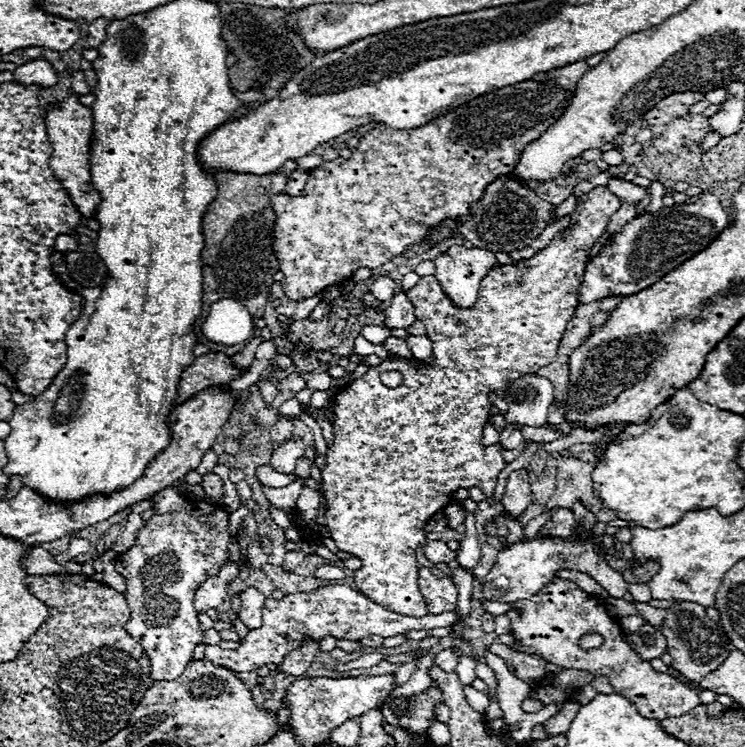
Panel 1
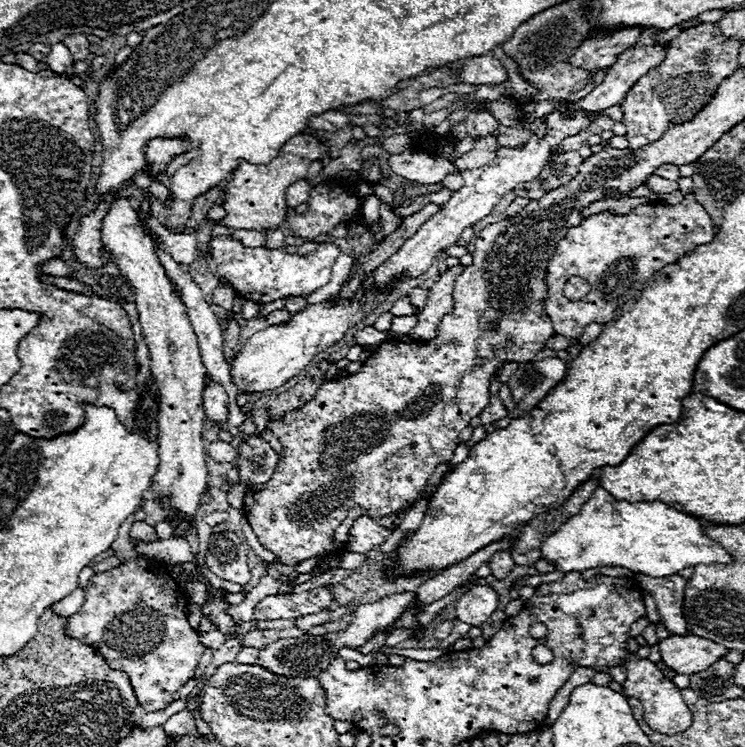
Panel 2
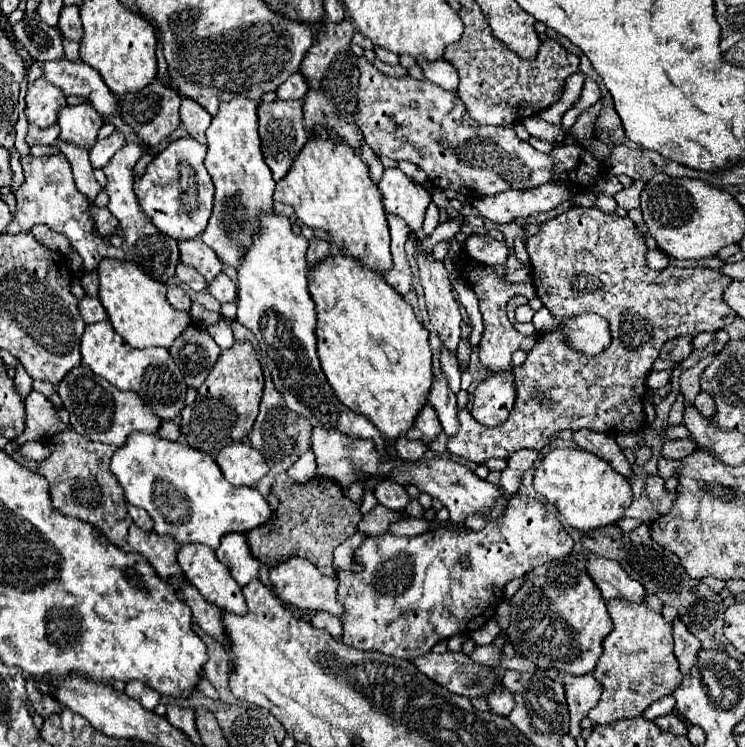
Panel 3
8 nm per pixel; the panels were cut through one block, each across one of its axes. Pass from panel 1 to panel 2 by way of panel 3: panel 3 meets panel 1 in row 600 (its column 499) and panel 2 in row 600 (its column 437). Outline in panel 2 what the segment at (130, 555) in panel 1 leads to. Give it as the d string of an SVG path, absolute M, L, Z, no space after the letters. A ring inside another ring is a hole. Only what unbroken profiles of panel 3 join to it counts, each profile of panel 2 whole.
M128 560L104 574L90 578L84 588L86 600L82 608L68 618L66 634L82 644L92 646L112 670L124 670L134 686L134 694L146 712L162 710L172 704L172 694L178 692L198 668L204 646L192 632L186 620L186 600L174 580L156 568L154 560Z

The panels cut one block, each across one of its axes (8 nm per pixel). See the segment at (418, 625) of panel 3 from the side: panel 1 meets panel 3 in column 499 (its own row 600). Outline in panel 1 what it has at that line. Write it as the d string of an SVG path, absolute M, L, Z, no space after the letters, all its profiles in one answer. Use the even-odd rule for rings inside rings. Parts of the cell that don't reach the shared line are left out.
M554 578L548 582L538 594L532 598L520 600L512 604L512 610L506 612L512 626L514 644L510 646L516 652L528 652L544 658L562 668L574 668L590 672L592 676L606 676L618 694L626 694L638 712L646 718L678 718L678 714L686 714L700 704L698 692L684 686L678 678L670 674L656 672L650 662L638 658L630 644L622 638L622 624L618 618L610 618L606 614L606 604L602 598L594 594L586 594L574 582L566 582L562 578ZM522 610L522 614L518 614ZM586 634L600 634L604 644L600 648L582 650L578 646L578 638Z

